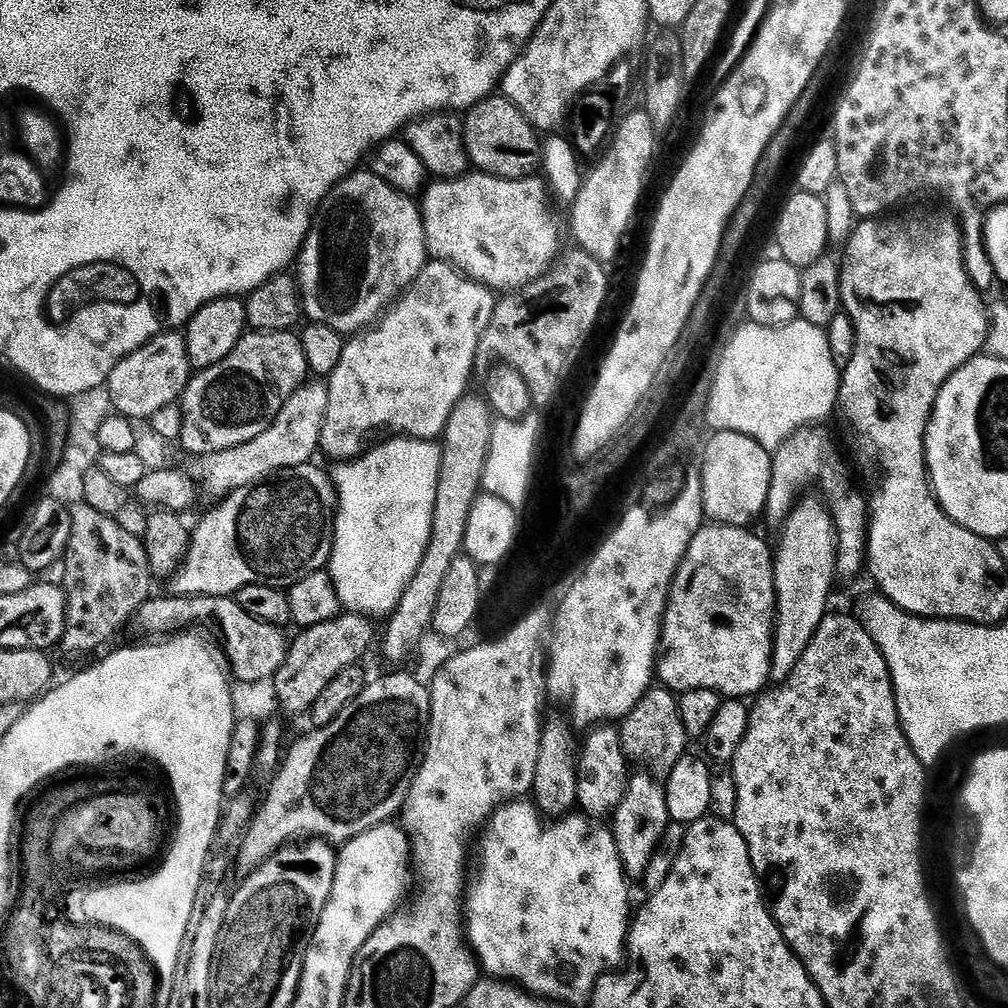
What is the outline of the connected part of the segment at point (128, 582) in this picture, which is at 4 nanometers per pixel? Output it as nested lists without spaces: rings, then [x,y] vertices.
[[[85,503],[71,505],[70,512],[72,517],[67,517],[66,520],[68,539],[62,557],[62,565],[64,564],[62,587],[67,600],[62,647],[64,646],[68,652],[88,652],[110,639],[112,634],[150,599],[153,595],[154,577],[143,539],[137,533],[135,536],[134,533],[127,532],[119,524],[120,520],[116,516],[107,516]]]

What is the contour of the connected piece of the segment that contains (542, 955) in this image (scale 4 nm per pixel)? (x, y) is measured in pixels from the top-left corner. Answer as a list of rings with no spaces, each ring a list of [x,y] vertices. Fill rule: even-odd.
[[[513,798],[506,804],[500,805],[487,821],[488,833],[480,844],[480,854],[483,857],[480,866],[483,869],[482,876],[476,881],[469,883],[466,888],[466,899],[462,905],[462,916],[466,921],[466,940],[470,945],[481,969],[484,968],[489,977],[501,982],[515,982],[519,987],[541,997],[553,998],[552,996],[580,996],[591,993],[596,979],[603,975],[609,966],[616,966],[626,952],[626,941],[630,927],[630,912],[628,916],[628,886],[630,880],[626,877],[623,864],[619,860],[618,846],[615,845],[613,829],[592,828],[593,821],[584,814],[565,814],[549,822],[542,815],[535,803],[528,798]],[[548,964],[561,964],[564,973],[559,976]]]

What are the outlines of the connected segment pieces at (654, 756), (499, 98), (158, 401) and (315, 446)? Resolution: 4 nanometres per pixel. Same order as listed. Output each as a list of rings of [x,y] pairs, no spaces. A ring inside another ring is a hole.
[[[663,686],[649,688],[638,706],[634,706],[634,710],[619,721],[618,731],[625,757],[636,759],[641,764],[639,767],[655,778],[666,778],[689,751],[690,737],[685,734],[680,722],[677,697]]]
[[[494,94],[469,109],[464,118],[462,135],[469,163],[479,172],[506,180],[525,179],[529,172],[520,166],[506,166],[506,150],[520,148],[520,134],[531,134],[535,127],[520,110],[503,95]],[[516,138],[516,140],[514,140]]]
[[[176,330],[161,331],[150,342],[124,356],[108,376],[107,387],[112,407],[132,422],[147,421],[164,407],[175,405],[184,395],[190,379],[190,365],[185,337]]]
[[[316,378],[311,382],[301,384],[300,389],[288,399],[286,406],[282,406],[282,410],[274,418],[272,425],[266,430],[262,430],[262,434],[258,434],[258,438],[237,448],[227,448],[221,452],[215,452],[212,456],[203,457],[199,461],[200,476],[204,479],[205,490],[210,495],[216,496],[215,498],[223,498],[232,495],[246,484],[257,484],[260,480],[273,476],[278,470],[309,463],[313,459],[312,455],[317,455],[320,447],[320,434],[327,405],[328,385],[323,379]]]

